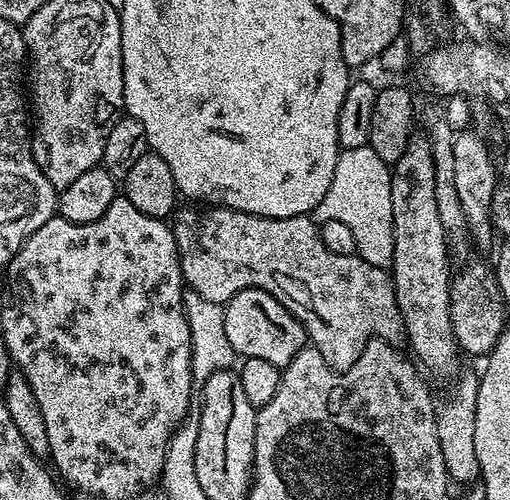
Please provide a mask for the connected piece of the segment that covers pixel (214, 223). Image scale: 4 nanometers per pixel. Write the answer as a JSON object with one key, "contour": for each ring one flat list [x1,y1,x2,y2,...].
{"contour":[[211,207,208,210,208,213,203,217,203,222,199,225,199,238,196,241,195,217,193,214,187,213,184,217,179,217,176,221,173,221,175,242,179,248,179,266,183,269,183,280,190,292,201,295,203,299,209,299,213,303,224,306,228,299,237,291,245,291,246,289,264,289,269,291,269,295,276,297,302,323,303,330,307,333,308,342,317,351,321,351,321,359,325,359,327,366,330,369,334,369,337,373,344,373,346,369,353,367,353,363,357,363,357,359,361,355,361,351,365,351,368,341,378,339,395,343,398,342,398,337,400,340,404,336,403,321,399,318,399,308,395,298,395,283,389,276,388,270,373,266,372,263,363,261,358,255,337,255,333,251,329,251,329,247,325,247,325,243,319,234,319,225,310,216,304,215,301,217,277,219,276,217,258,217,252,213,242,213,236,209,225,209,222,207]]}

